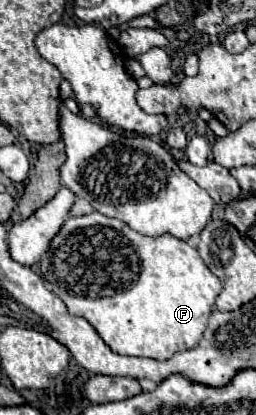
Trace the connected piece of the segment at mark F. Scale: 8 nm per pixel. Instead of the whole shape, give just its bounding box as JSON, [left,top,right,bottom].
[39,212,221,360]

